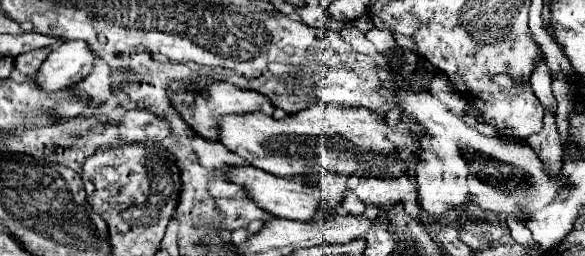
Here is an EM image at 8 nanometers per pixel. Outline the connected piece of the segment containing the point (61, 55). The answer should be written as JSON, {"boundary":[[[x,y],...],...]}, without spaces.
{"boundary":[[[64,41],[60,47],[52,49],[48,59],[42,63],[36,83],[40,83],[44,91],[74,87],[94,69],[94,63],[96,53],[86,41]]]}

